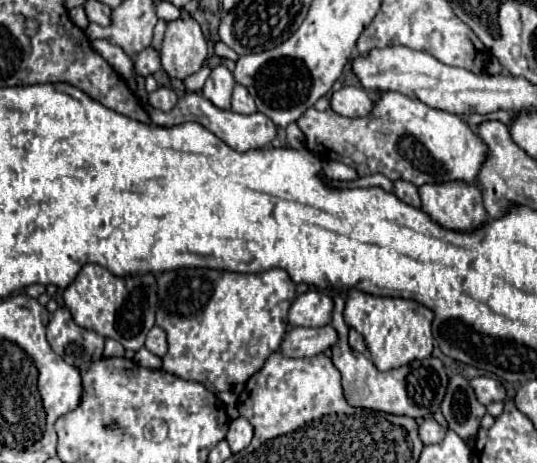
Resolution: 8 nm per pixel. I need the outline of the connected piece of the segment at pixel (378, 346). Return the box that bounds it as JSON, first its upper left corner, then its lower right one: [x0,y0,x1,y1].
[343,290,433,370]

